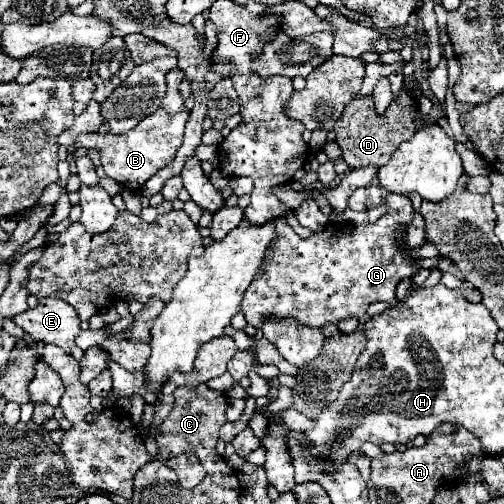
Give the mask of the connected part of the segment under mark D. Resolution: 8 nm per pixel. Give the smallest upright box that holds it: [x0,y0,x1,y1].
[333,90,419,168]

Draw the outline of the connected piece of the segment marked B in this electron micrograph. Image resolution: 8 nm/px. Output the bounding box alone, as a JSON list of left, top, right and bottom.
[75,68,189,190]

